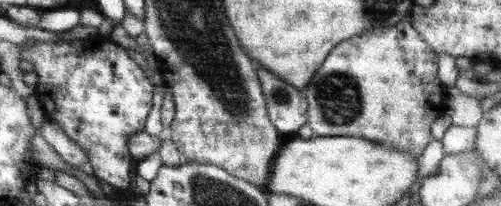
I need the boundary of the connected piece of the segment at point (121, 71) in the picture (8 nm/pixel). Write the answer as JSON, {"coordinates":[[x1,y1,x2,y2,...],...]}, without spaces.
{"coordinates":[[96,35,91,41,82,38,68,38,52,43,37,42,30,47,21,47,23,60,34,64,37,87,34,93,44,108,45,115,66,132,86,152,92,167,92,174,106,181,116,190,126,189,132,183,132,157,129,142,132,135,144,131,144,121,152,109,152,89,154,85,146,79,144,71,128,57,126,48,118,47,112,39]]}

